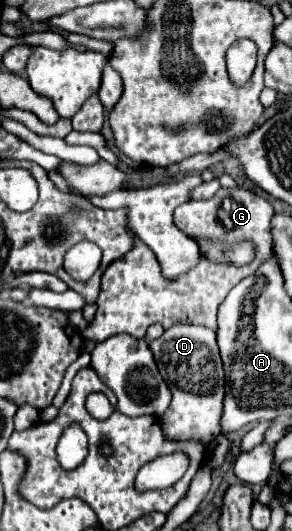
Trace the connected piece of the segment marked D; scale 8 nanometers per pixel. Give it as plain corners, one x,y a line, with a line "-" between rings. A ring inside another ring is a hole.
177,324
165,330
157,340
149,342
157,368
171,390
173,398
165,414
159,418
167,440
193,440
209,446
221,434
221,414
225,396
223,364
211,328

